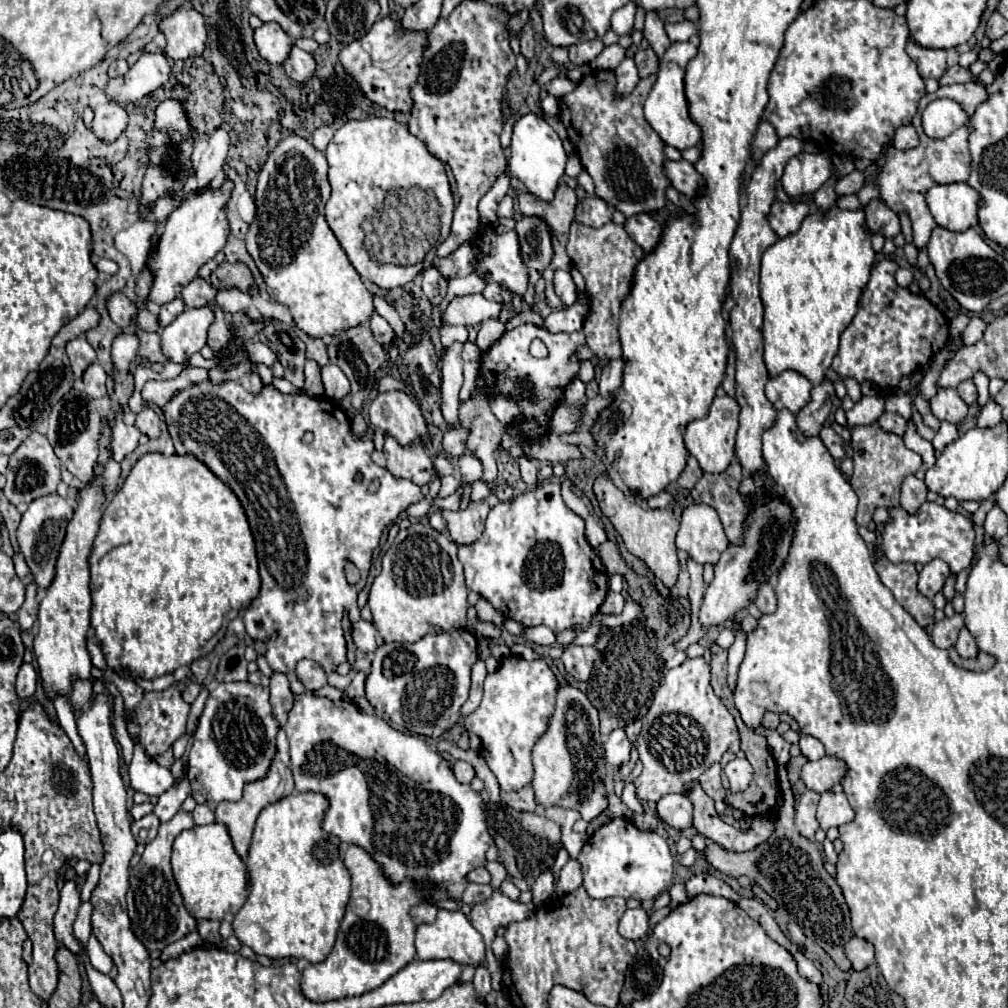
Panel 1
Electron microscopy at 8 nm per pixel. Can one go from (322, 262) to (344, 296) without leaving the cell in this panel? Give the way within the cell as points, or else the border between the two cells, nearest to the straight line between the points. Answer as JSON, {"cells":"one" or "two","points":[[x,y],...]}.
{"cells":"one","points":[[329,279]]}

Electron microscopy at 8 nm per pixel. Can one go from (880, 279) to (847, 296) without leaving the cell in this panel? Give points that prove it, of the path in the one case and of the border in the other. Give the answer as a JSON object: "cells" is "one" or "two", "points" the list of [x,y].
{"cells":"two","points":[[831,368],[840,346],[840,337],[858,312],[861,294],[868,284],[873,264],[877,260]]}

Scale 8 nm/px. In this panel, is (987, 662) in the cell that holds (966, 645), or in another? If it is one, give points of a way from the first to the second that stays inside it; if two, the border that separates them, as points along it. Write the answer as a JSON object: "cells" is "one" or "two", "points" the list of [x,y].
{"cells":"two","points":[[955,648],[956,651],[960,654],[960,657],[965,657],[966,659],[974,659],[974,657],[977,657],[978,653],[980,652]]}

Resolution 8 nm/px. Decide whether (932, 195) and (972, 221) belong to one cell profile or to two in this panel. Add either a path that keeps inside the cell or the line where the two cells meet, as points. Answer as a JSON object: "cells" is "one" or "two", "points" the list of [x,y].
{"cells":"one","points":[[951,209]]}

